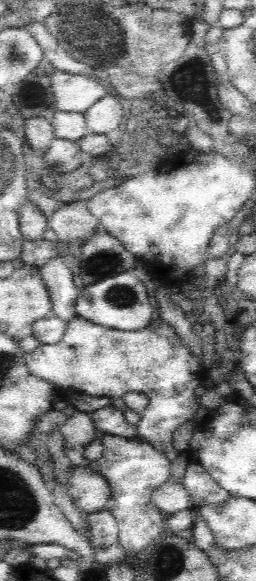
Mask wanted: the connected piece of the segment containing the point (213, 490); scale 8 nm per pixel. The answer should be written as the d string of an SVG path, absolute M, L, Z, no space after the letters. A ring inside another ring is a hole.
M190 459L182 481L190 496L193 509L205 502L223 504L230 494L206 472L205 467Z

